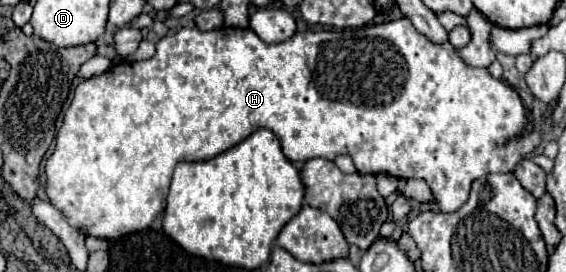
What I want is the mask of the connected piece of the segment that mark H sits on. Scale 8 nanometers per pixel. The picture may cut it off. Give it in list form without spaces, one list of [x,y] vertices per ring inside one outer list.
[[[402,17],[402,19],[396,19],[396,21],[388,21],[388,23],[382,23],[382,25],[368,25],[368,27],[360,27],[360,29],[332,29],[332,31],[304,31],[304,33],[296,33],[294,37],[290,37],[288,41],[284,43],[278,43],[278,45],[272,45],[272,43],[264,43],[252,29],[236,29],[236,27],[222,27],[222,29],[214,29],[214,31],[200,31],[200,29],[180,29],[178,33],[174,35],[168,35],[168,37],[162,37],[158,43],[156,43],[156,55],[148,61],[138,61],[138,63],[128,63],[128,61],[122,61],[120,65],[112,65],[106,73],[98,75],[98,77],[90,77],[90,79],[84,79],[78,83],[76,91],[74,91],[74,99],[64,115],[64,123],[58,131],[58,137],[56,137],[56,147],[54,147],[54,153],[50,155],[50,159],[46,161],[46,193],[50,197],[50,203],[60,209],[64,213],[64,217],[70,221],[72,227],[76,227],[80,233],[84,235],[94,235],[94,237],[102,237],[102,239],[118,239],[122,235],[128,235],[128,233],[134,233],[134,231],[142,231],[146,229],[152,219],[164,211],[166,207],[166,195],[168,195],[168,187],[170,187],[170,179],[172,179],[172,173],[174,173],[174,165],[178,161],[202,161],[202,159],[210,159],[210,157],[216,157],[218,153],[234,147],[236,143],[244,141],[250,133],[258,131],[258,129],[270,129],[278,139],[280,139],[280,145],[282,145],[282,153],[288,161],[292,163],[304,163],[308,159],[314,159],[314,157],[324,157],[324,159],[330,159],[334,161],[336,157],[340,155],[350,155],[358,173],[370,173],[370,175],[392,175],[396,179],[424,179],[430,187],[430,191],[434,193],[434,199],[438,203],[438,209],[442,213],[454,213],[458,211],[458,207],[462,207],[462,203],[466,203],[468,199],[468,193],[470,193],[470,185],[474,183],[474,179],[482,179],[490,173],[514,173],[514,169],[520,165],[520,161],[524,161],[528,155],[532,155],[536,151],[536,147],[540,145],[542,141],[542,133],[536,131],[536,129],[528,129],[528,115],[526,115],[526,107],[522,105],[518,93],[502,79],[494,79],[488,69],[476,69],[476,67],[470,67],[468,63],[462,61],[462,57],[456,53],[456,49],[446,41],[446,43],[430,43],[430,39],[426,39],[422,33],[416,31],[416,27],[410,23],[410,19]]]

